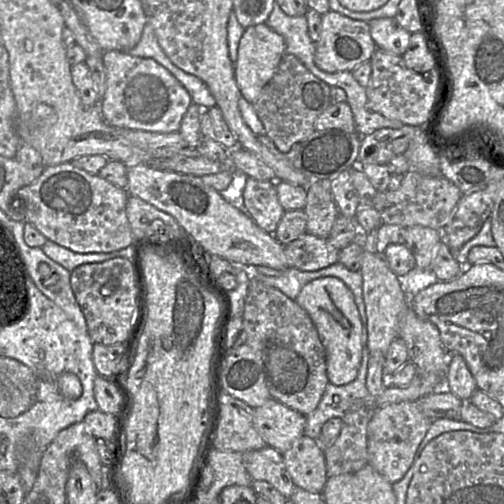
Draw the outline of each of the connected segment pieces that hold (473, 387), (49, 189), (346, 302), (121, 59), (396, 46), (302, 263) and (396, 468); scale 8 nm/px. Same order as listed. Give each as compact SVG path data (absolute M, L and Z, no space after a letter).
M453 353L449 356L446 390L452 392L463 401L471 399L478 389L473 374L469 370L464 358Z
M66 162L46 167L34 182L18 190L15 200L24 206L25 222L33 225L48 240L77 253L108 253L126 248L134 241L126 213L128 196L126 189Z
M336 277L308 282L294 300L311 318L326 352L327 377L332 385L346 385L358 375L362 358L362 324L353 293Z
M104 51L102 58L107 75L107 89L100 101L100 112L108 124L156 133L178 132L193 101L187 89L168 69L154 59L136 57L123 51Z
M395 17L373 19L368 24L377 48L403 56L410 43L411 33L405 30Z
M302 234L283 245L288 267L302 271L316 271L338 263L339 250L326 238Z
M403 401L378 409L367 426L368 465L391 484L401 480L412 466L431 424L432 420L422 412L417 401Z

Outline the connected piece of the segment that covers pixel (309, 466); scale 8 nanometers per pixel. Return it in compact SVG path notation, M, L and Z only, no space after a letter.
M303 435L282 455L296 487L313 494L323 492L328 479L325 453L315 440Z

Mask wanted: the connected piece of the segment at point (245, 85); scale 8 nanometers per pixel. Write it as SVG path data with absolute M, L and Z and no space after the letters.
M266 23L245 29L238 48L238 58L234 65L235 78L242 96L254 104L263 87L270 81L283 55L286 45L283 37L267 26Z

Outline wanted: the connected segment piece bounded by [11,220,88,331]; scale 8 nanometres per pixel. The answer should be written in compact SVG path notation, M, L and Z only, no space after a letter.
M12 220L12 234L26 267L37 288L82 331L87 330L85 316L71 286L71 272L49 258L41 248L30 247L24 240L24 221Z

